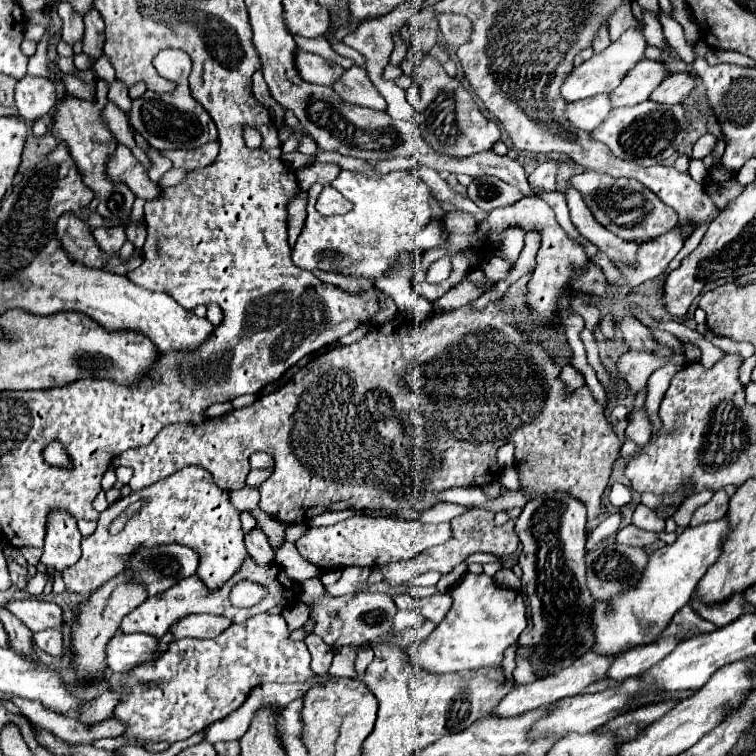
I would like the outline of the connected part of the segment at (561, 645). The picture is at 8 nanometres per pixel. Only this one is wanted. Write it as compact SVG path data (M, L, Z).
M546 492L546 494L540 494L540 496L534 496L522 510L522 514L516 518L516 532L518 532L518 538L522 542L522 554L520 554L520 568L524 570L522 574L522 590L524 596L526 596L526 606L528 606L528 620L530 620L530 626L522 632L520 640L518 640L518 650L520 648L530 648L530 656L528 656L528 662L532 664L534 668L534 674L536 676L550 676L554 672L558 672L560 668L566 668L570 666L574 660L578 660L578 656L584 656L586 652L590 652L596 644L594 640L594 626L592 626L592 608L594 608L594 596L590 594L588 586L586 586L586 508L582 506L580 500L572 498L572 496L566 496L562 492Z

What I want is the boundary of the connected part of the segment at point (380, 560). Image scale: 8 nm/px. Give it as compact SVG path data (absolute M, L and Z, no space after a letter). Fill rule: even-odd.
M354 516L334 526L308 528L304 538L296 542L298 552L320 568L344 568L344 566L386 566L400 560L412 560L420 552L442 544L450 538L450 524L422 524L392 516Z

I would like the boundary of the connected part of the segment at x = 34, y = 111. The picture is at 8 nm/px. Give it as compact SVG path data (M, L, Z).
M24 76L16 84L16 108L24 118L36 120L54 106L54 86L46 78Z

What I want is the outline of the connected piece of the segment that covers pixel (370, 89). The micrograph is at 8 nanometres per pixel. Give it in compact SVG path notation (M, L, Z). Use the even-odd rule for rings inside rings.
M352 66L350 70L346 70L332 88L344 102L368 106L368 108L386 108L382 94L368 78L368 72L360 66Z

